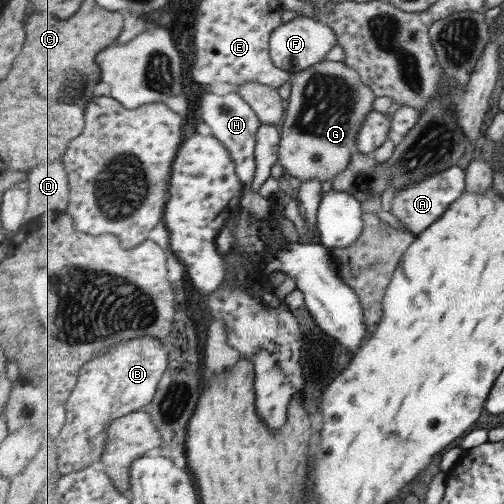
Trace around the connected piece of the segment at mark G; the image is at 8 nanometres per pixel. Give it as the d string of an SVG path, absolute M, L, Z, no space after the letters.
M323 61L314 64L301 72L294 73L292 96L288 100L287 118L281 129L279 142L279 163L289 175L305 180L333 181L335 176L349 168L353 156L361 153L357 145L357 136L369 112L375 110L375 98L378 96L366 81L361 79L361 73L349 66L345 61Z

